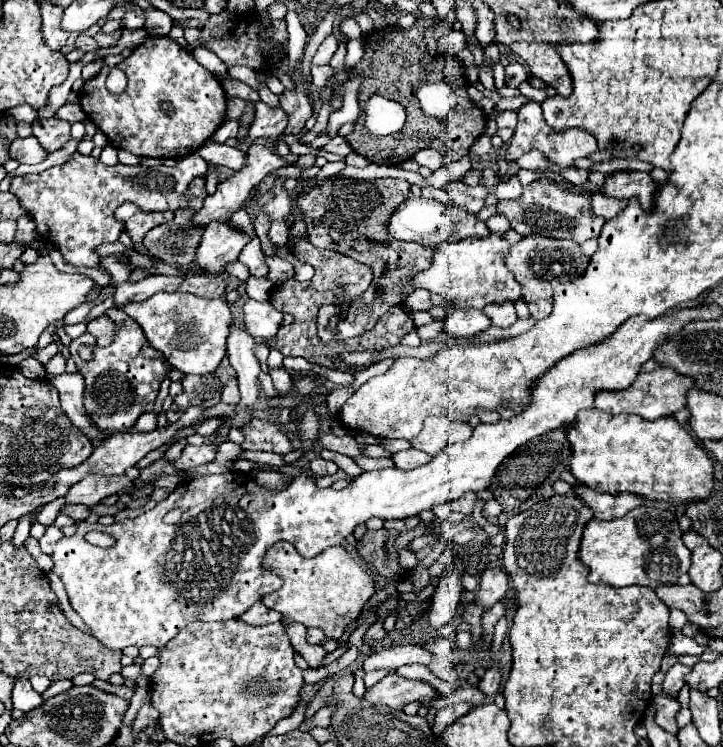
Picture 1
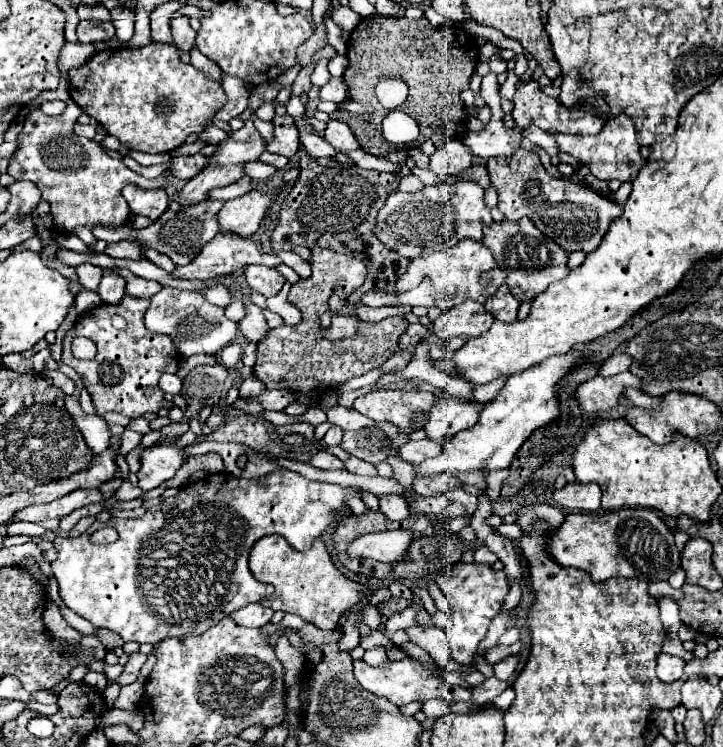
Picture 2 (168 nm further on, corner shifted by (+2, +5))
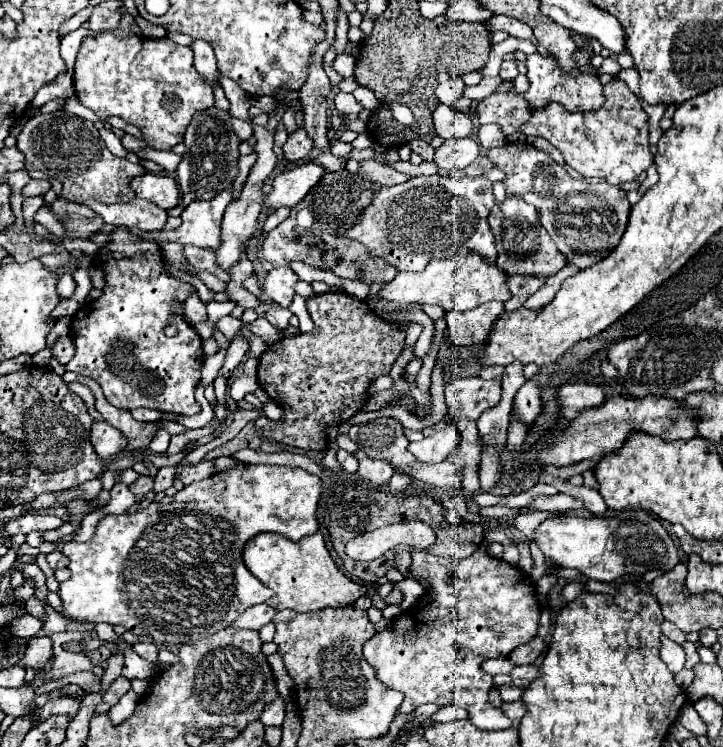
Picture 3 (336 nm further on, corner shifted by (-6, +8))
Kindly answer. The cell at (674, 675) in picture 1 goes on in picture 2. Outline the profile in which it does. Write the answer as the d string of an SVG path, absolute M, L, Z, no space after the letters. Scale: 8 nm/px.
M662 653L660 659L656 659L656 675L658 675L660 681L664 681L664 683L672 683L672 681L676 681L676 679L682 677L682 669L684 669L684 665L686 665L684 659Z

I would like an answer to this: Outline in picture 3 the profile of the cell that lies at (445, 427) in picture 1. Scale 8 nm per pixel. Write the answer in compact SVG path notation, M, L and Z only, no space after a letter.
M462 378L446 386L446 406L452 420L468 418L478 420L482 412L494 408L500 402L500 382Z

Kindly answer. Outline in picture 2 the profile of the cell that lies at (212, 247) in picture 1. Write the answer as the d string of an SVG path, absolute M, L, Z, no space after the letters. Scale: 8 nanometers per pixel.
M250 191L238 199L226 201L222 211L218 213L220 229L242 235L242 237L254 235L258 231L258 225L260 225L264 213L274 203L274 197L276 197L276 191L272 191L272 193Z

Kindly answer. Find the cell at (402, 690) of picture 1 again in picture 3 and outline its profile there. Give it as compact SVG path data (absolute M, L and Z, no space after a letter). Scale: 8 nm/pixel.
M418 520L406 522L406 524L404 522L392 524L392 526L378 528L374 532L360 534L346 544L346 554L352 560L372 561L400 544L414 546L410 572L414 578L426 578L432 588L426 592L426 598L422 598L416 604L416 608L394 618L388 632L378 632L364 644L364 658L376 670L376 678L380 678L382 684L394 690L400 690L404 694L400 712L412 712L420 704L428 704L428 702L434 702L438 706L456 704L470 712L470 722L478 728L484 728L484 730L508 728L512 722L502 714L502 710L496 710L488 702L488 694L492 688L492 676L482 672L480 664L488 658L506 658L516 646L536 636L540 610L538 610L538 596L536 596L534 584L530 584L528 574L506 564L504 560L490 558L484 550L476 550L470 558L462 558L462 560L432 556L430 552L426 552L426 548L434 544L434 530L428 524L418 522Z

